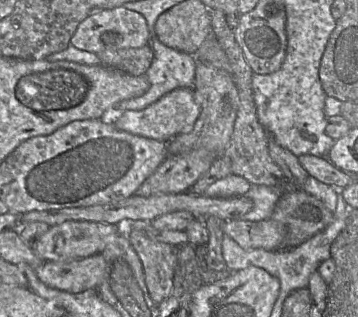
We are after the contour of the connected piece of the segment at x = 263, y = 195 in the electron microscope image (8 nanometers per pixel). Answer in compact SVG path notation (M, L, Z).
M285 184L278 187L251 185L244 197L252 200L253 207L241 217L241 220L258 222L271 219L277 201L288 189L292 189L292 185Z

